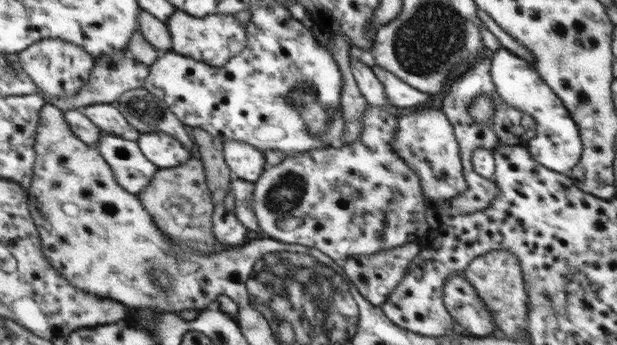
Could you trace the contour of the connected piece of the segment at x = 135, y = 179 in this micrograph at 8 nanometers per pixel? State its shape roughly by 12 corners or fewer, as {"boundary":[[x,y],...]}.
{"boundary":[[101,131],[93,147],[134,195],[160,170],[139,141]]}

